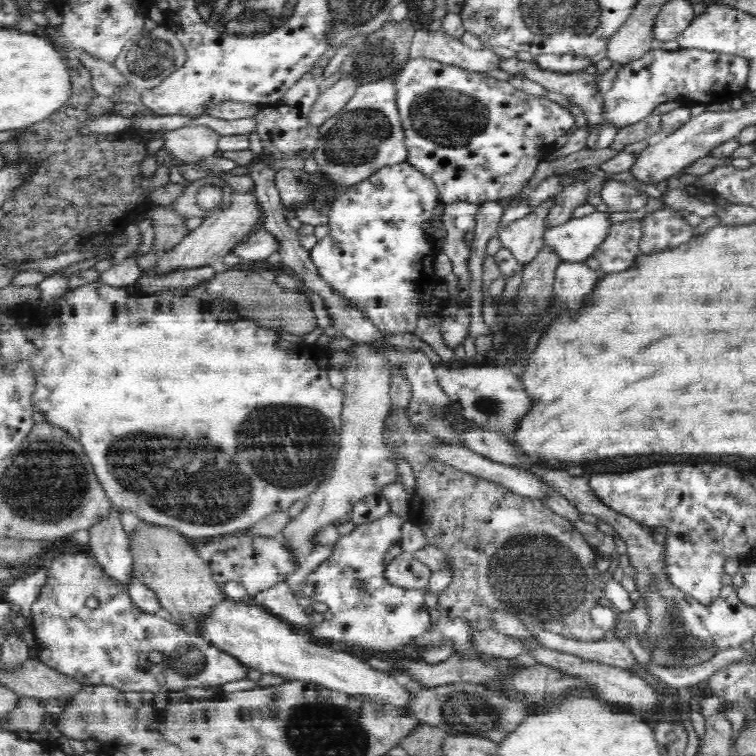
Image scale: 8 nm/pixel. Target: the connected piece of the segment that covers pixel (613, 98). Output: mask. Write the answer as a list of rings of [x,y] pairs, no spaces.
[[[650,49],[642,58],[622,63],[617,70],[612,87],[602,94],[602,110],[600,122],[586,127],[588,136],[584,142],[586,150],[602,150],[612,148],[615,136],[619,130],[644,120],[656,106],[664,102],[680,102],[681,106],[692,104],[712,105],[716,102],[726,105],[732,98],[740,97],[744,93],[747,78],[748,61],[738,56],[708,52],[698,49]]]

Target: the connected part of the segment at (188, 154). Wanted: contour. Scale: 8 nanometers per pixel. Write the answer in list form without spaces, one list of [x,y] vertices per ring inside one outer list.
[[[194,124],[178,130],[167,131],[165,147],[184,163],[196,163],[202,157],[212,156],[221,134],[204,124]]]

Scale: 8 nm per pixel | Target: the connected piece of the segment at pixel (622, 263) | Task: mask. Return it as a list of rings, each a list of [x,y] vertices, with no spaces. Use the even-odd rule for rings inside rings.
[[[627,220],[611,224],[606,238],[595,252],[586,258],[585,264],[602,274],[614,274],[634,268],[641,256],[639,244],[644,236],[644,220]]]

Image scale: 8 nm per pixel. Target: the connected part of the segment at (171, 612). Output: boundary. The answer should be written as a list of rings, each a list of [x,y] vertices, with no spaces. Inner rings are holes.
[[[140,519],[128,538],[128,551],[132,559],[131,574],[147,584],[157,594],[162,606],[162,614],[167,613],[171,620],[203,614],[225,596],[222,586],[216,583],[210,567],[197,551],[197,544],[173,526],[150,524]]]

